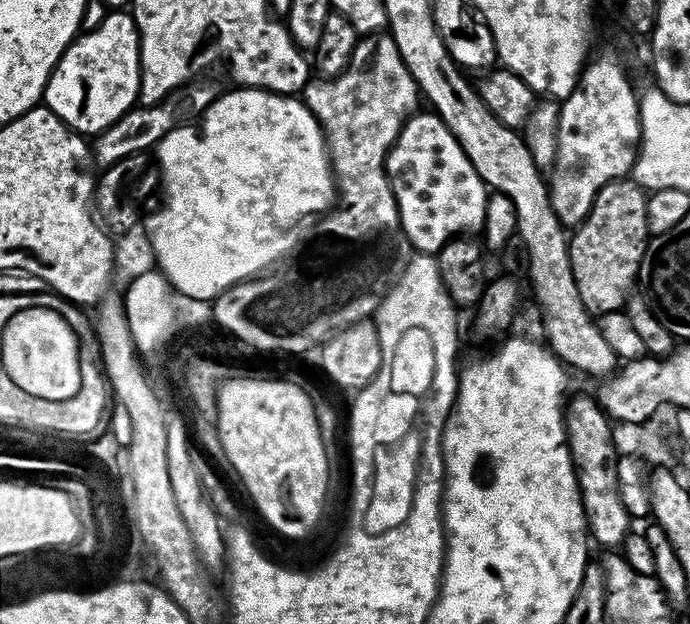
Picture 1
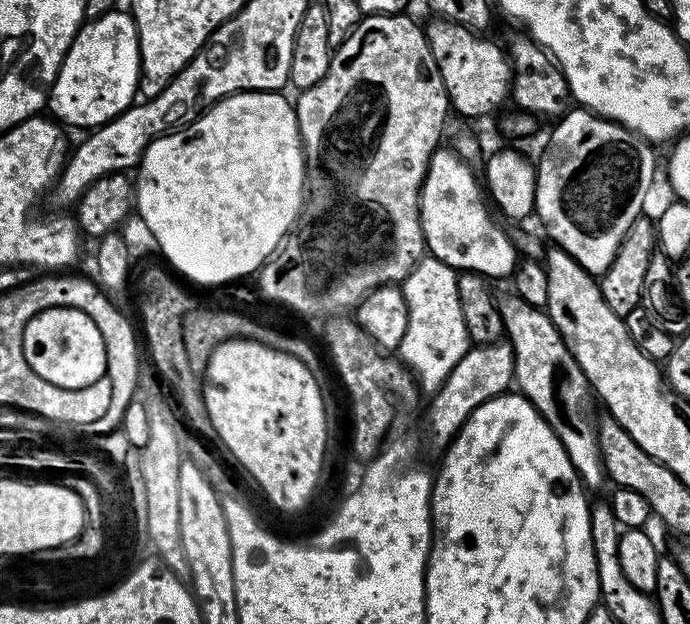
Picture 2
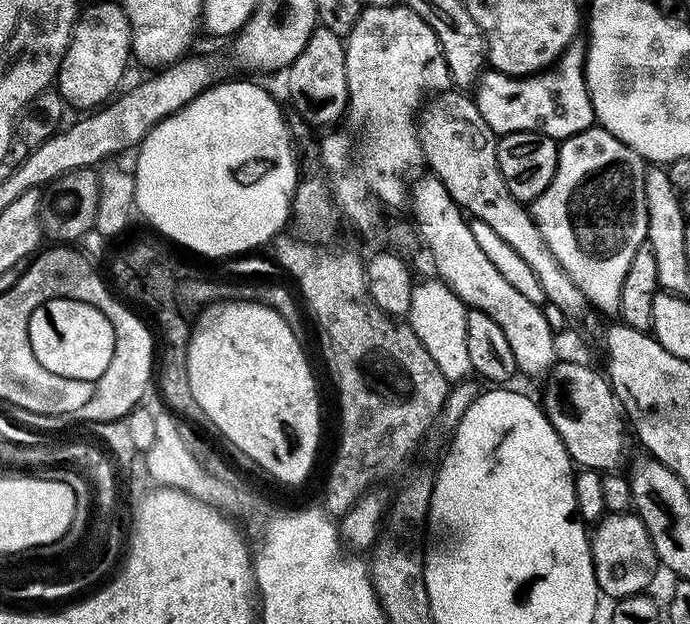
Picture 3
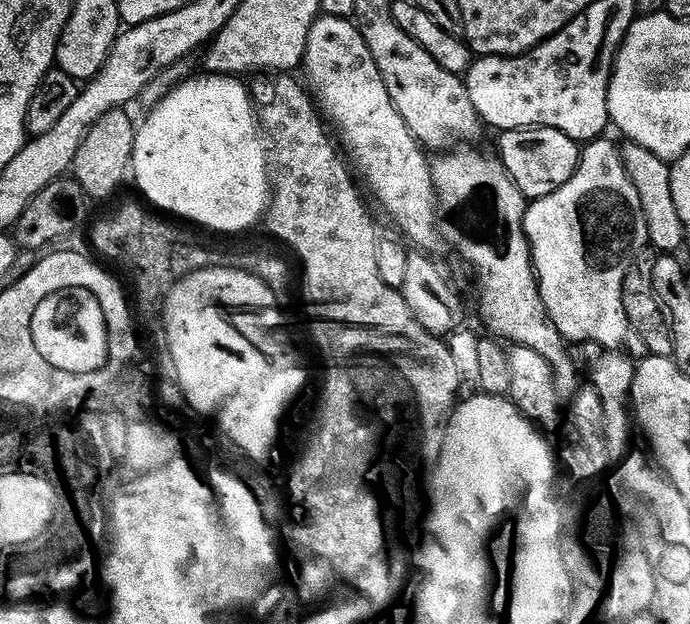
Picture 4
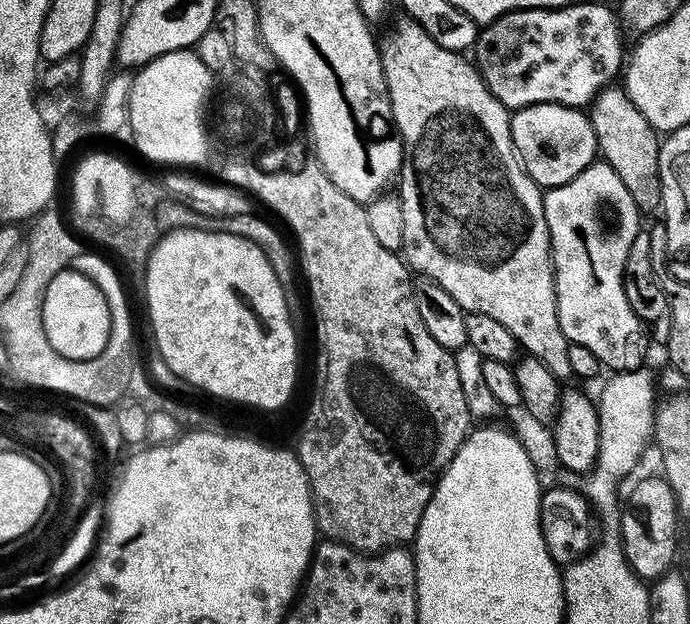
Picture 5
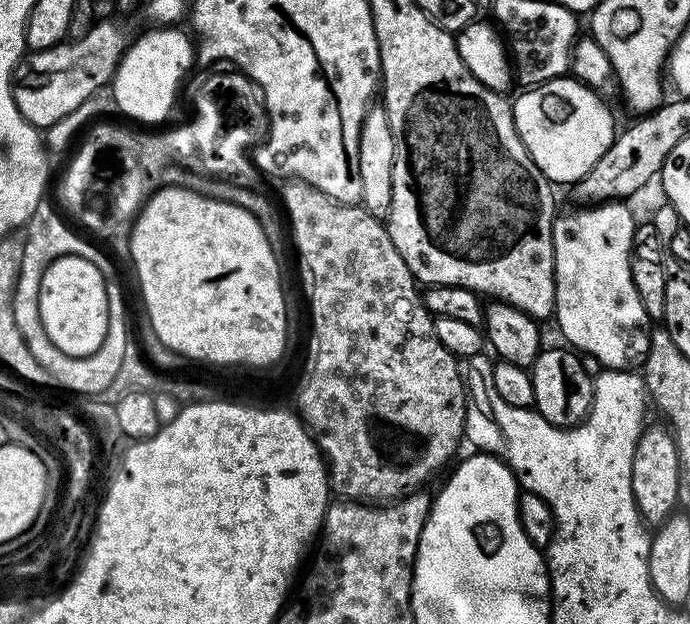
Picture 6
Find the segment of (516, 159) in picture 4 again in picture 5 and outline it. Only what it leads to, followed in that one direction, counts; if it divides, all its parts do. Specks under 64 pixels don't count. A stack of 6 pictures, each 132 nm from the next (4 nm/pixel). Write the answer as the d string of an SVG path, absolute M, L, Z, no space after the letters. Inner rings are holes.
M535 104L529 108L522 108L511 113L512 137L516 151L520 153L520 161L524 168L539 184L541 189L557 188L573 180L581 170L588 167L597 159L595 131L589 117L579 108L568 108L564 104Z

